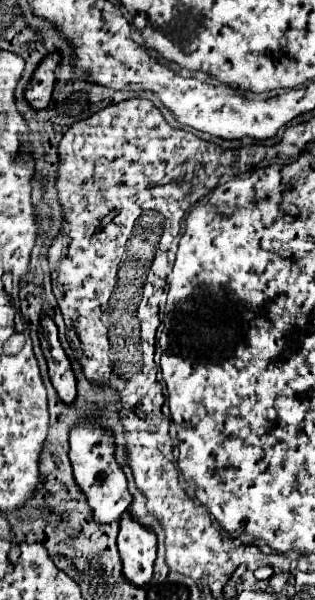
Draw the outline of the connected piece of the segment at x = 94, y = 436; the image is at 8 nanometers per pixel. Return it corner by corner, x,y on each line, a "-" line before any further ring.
81,422
73,426
71,438
69,438
71,450
71,466
73,466
73,476
77,486
87,498
89,508
93,510
93,520
99,524
111,524
121,518
121,514
129,508
131,504
131,494
127,490
127,478
121,470
121,466
115,462
115,446
111,434
107,434
103,428
91,422

